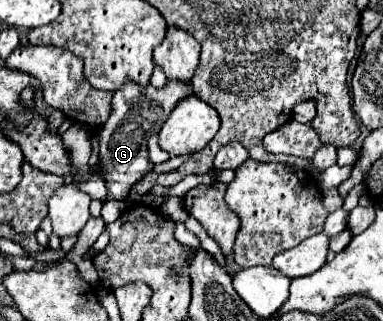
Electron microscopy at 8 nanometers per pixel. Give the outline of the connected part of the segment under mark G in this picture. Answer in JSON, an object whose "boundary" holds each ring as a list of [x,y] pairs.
{"boundary":[[[126,81],[122,89],[118,89],[112,97],[112,115],[110,119],[102,125],[102,131],[98,133],[100,137],[100,159],[102,159],[102,169],[106,171],[104,181],[108,187],[108,199],[116,201],[128,201],[128,193],[132,185],[136,185],[146,173],[152,171],[152,163],[148,159],[146,143],[148,137],[156,135],[172,109],[192,93],[190,83],[184,81],[168,81],[164,87],[154,87],[154,85],[138,85],[134,81]]]}

